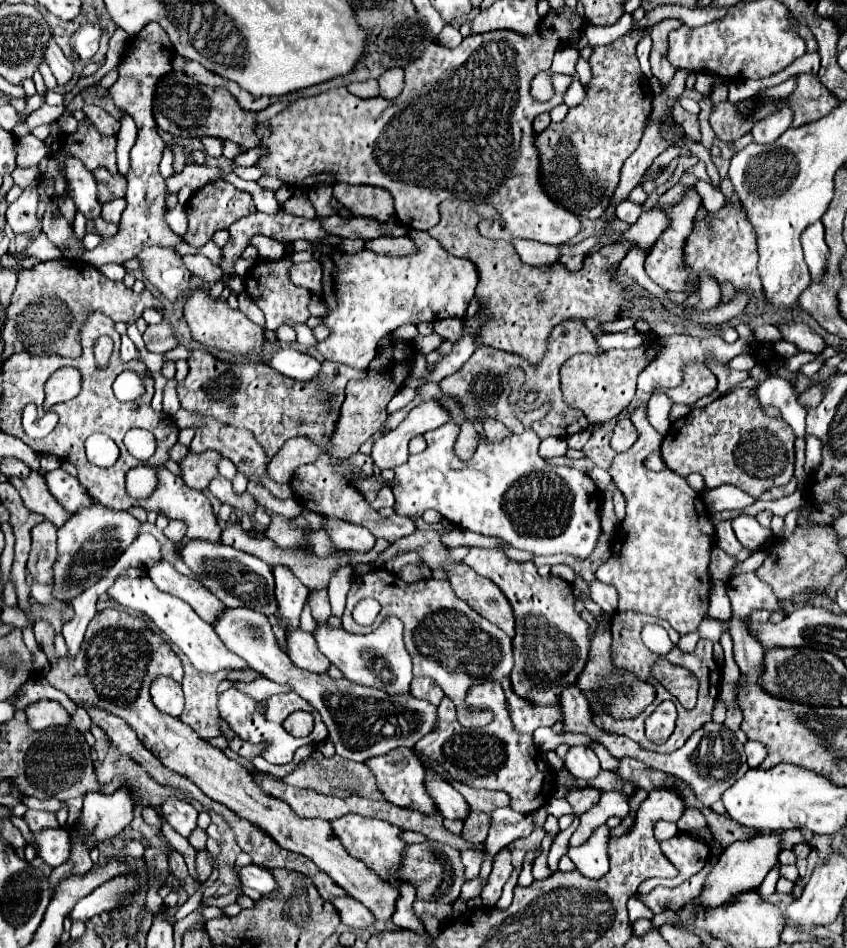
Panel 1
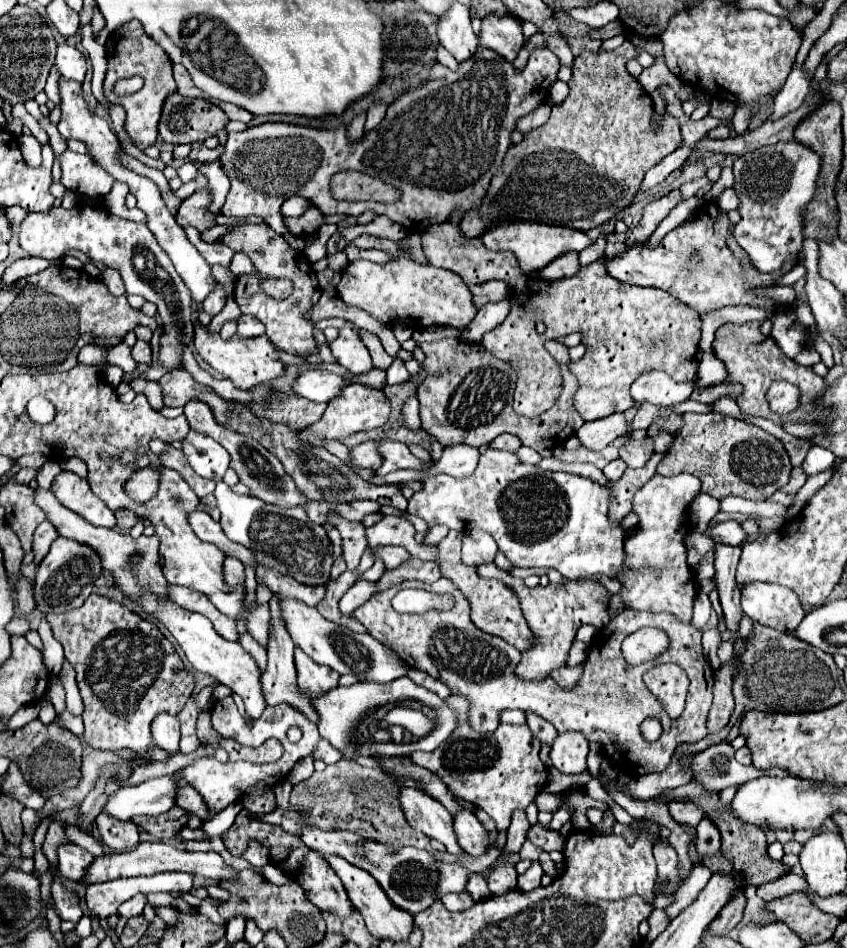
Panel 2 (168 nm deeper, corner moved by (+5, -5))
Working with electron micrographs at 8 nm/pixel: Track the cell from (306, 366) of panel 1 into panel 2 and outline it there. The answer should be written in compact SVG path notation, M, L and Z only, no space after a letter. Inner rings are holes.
M305 369L297 375L293 391L309 401L323 403L337 397L343 389L343 379L325 369Z

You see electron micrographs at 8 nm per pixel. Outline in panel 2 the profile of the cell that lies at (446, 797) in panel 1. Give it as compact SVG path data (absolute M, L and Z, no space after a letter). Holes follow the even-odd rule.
M459 809L457 813L453 813L453 829L455 829L459 845L467 853L481 855L485 851L485 847L487 847L487 831L471 811Z

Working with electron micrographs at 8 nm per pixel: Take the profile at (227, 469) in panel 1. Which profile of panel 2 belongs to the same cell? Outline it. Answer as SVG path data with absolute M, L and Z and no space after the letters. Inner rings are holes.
M189 431L183 439L183 453L187 455L189 465L197 475L207 477L215 483L221 481L229 469L229 453L207 435Z

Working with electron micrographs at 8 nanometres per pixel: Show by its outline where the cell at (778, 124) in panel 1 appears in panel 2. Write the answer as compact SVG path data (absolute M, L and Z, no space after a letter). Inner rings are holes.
M803 67L793 69L785 85L781 87L781 91L775 95L771 115L767 117L767 121L775 121L775 119L781 119L783 115L789 115L791 111L797 111L803 105L803 99L807 97L809 91L811 87L809 87L809 81L803 77Z

